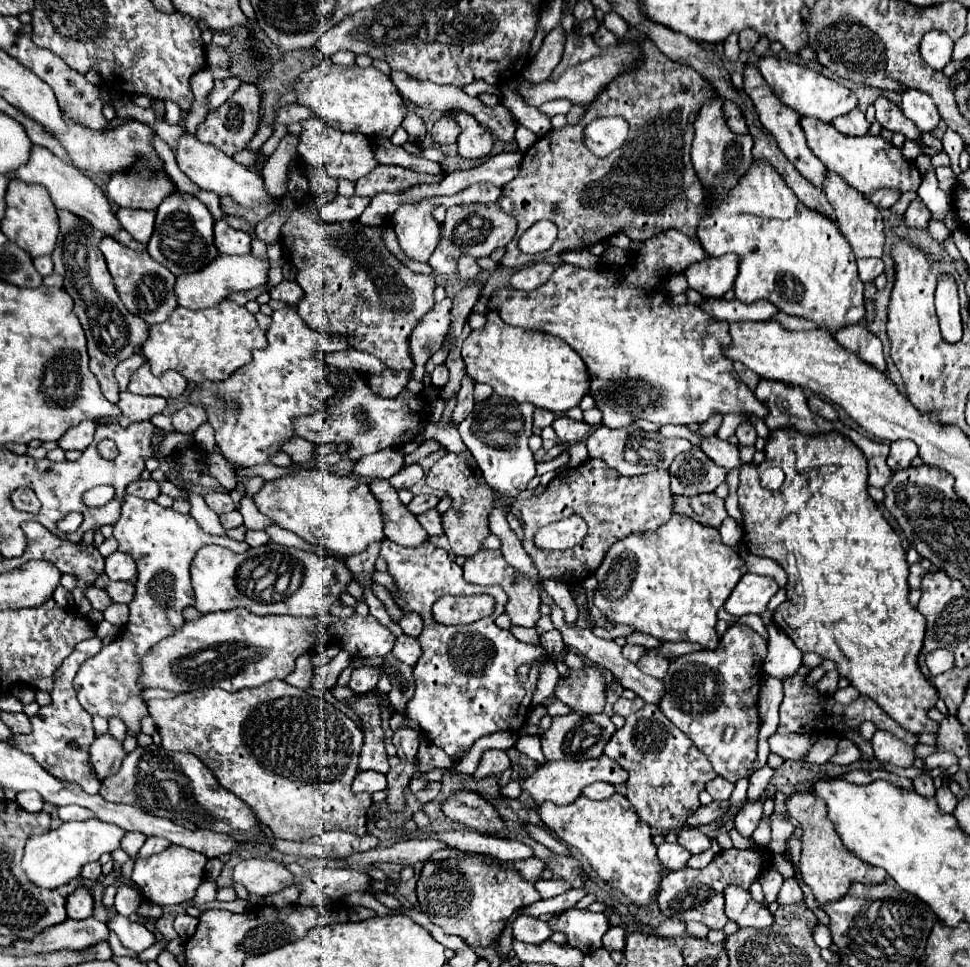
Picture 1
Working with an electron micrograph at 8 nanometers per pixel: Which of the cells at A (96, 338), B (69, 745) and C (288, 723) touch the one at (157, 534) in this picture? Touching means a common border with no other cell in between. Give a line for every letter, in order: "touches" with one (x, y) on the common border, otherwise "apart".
A: apart
B: touches (74, 687)
C: touches (147, 708)

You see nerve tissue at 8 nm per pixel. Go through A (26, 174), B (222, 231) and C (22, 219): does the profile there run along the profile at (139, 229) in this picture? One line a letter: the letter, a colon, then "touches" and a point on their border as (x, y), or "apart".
A: touches (118, 218)
B: apart
C: apart

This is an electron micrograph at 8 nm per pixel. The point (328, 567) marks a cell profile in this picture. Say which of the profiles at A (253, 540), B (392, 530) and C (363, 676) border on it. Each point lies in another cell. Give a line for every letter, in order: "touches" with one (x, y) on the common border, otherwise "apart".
A: touches (259, 546)
B: apart
C: apart

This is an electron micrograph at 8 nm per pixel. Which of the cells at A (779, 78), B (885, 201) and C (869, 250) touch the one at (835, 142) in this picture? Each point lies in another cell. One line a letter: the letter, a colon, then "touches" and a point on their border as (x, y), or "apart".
A: touches (815, 117)
B: touches (885, 188)
C: touches (847, 182)

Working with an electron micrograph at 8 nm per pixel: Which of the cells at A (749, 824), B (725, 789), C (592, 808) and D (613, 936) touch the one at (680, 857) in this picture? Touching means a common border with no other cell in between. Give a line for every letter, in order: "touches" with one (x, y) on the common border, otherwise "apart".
A: apart
B: apart
C: touches (657, 857)
D: apart

